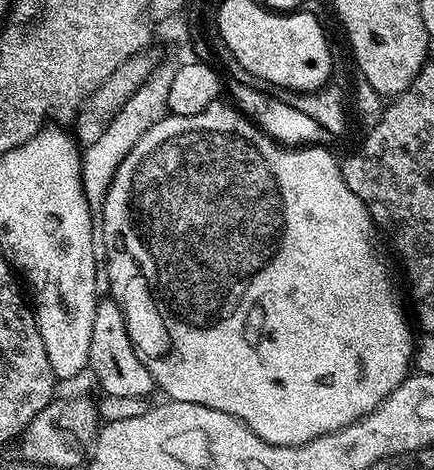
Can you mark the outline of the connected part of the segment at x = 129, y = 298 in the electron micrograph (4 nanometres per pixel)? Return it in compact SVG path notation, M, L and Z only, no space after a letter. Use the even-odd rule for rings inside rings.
M217 101L209 108L205 108L205 112L197 112L197 116L177 116L168 113L166 118L153 124L153 128L149 128L149 132L145 132L145 136L141 136L141 140L137 140L137 144L133 144L129 156L125 156L125 160L121 160L121 164L109 184L103 205L105 256L107 257L109 284L111 285L109 294L113 301L123 308L125 324L131 337L131 343L135 345L135 351L147 365L149 373L155 378L156 387L160 391L163 389L167 393L164 395L170 401L201 404L205 408L217 408L229 416L241 419L254 434L261 436L261 440L265 440L269 444L300 446L309 440L320 438L322 434L332 434L334 430L345 428L356 422L357 419L364 418L369 412L373 412L373 408L380 406L412 373L413 355L417 349L417 342L416 339L411 339L412 323L409 321L408 311L407 314L403 311L404 295L403 298L399 295L399 290L395 287L395 282L391 279L391 274L387 271L382 256L379 255L379 246L375 243L377 227L372 222L371 214L365 208L365 204L361 204L361 200L357 200L357 196L353 196L349 184L345 184L340 163L337 158L335 162L334 156L329 152L330 149L324 148L322 145L308 145L306 148L288 148L285 145L280 145L269 135L263 133L234 105L223 105L222 101Z

